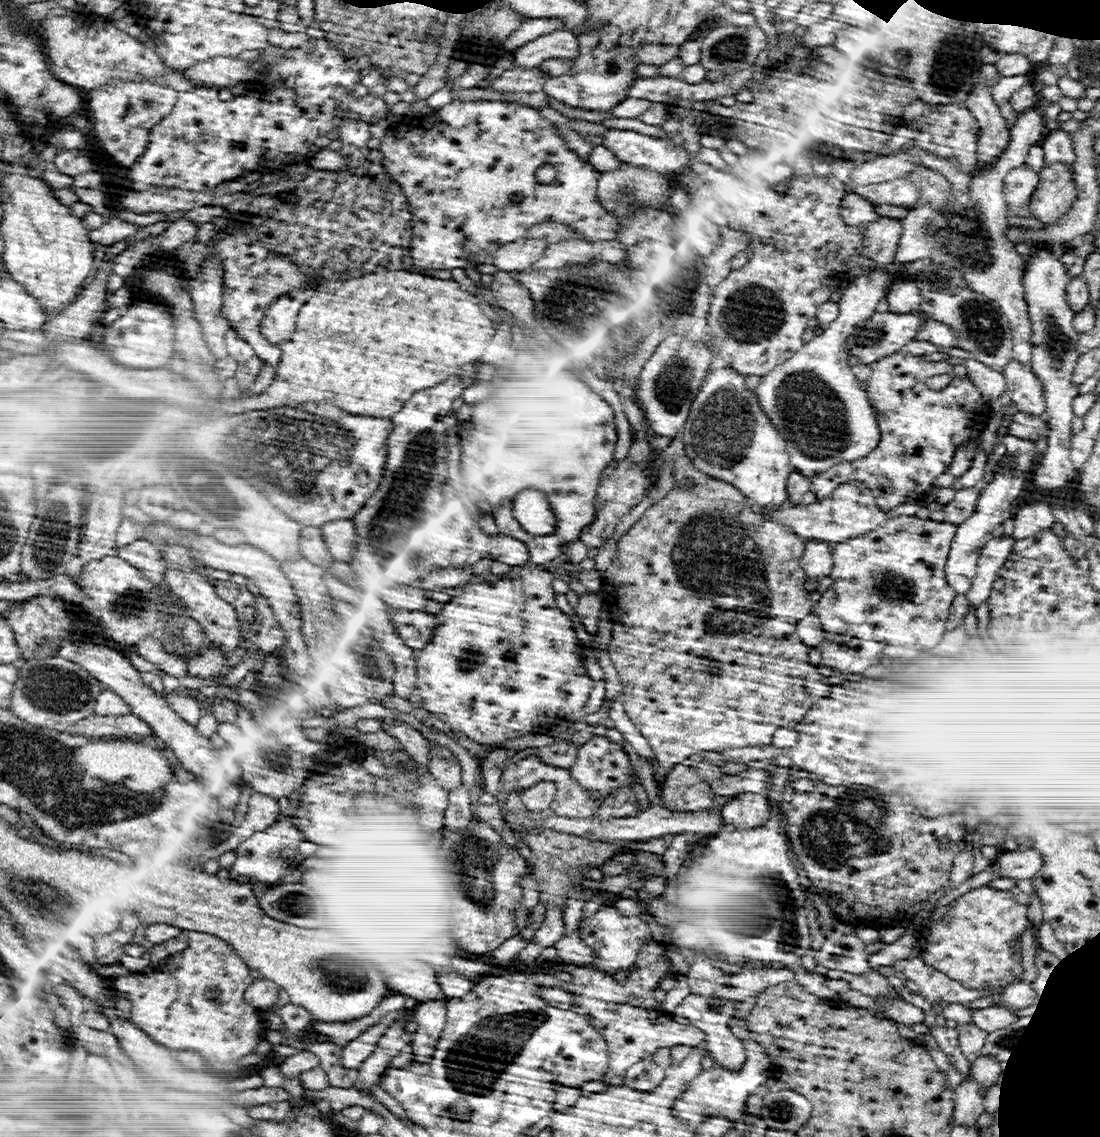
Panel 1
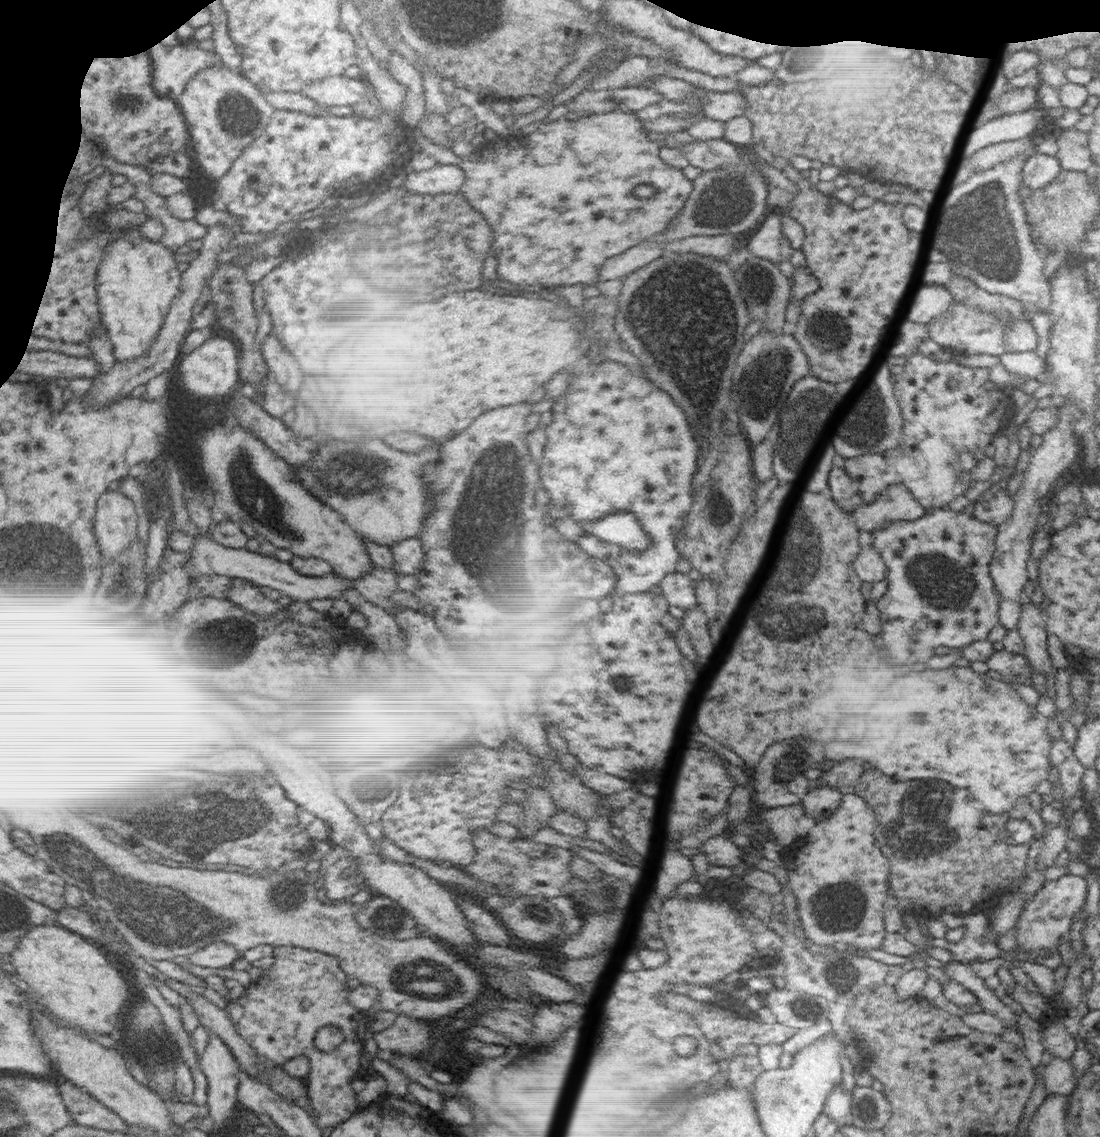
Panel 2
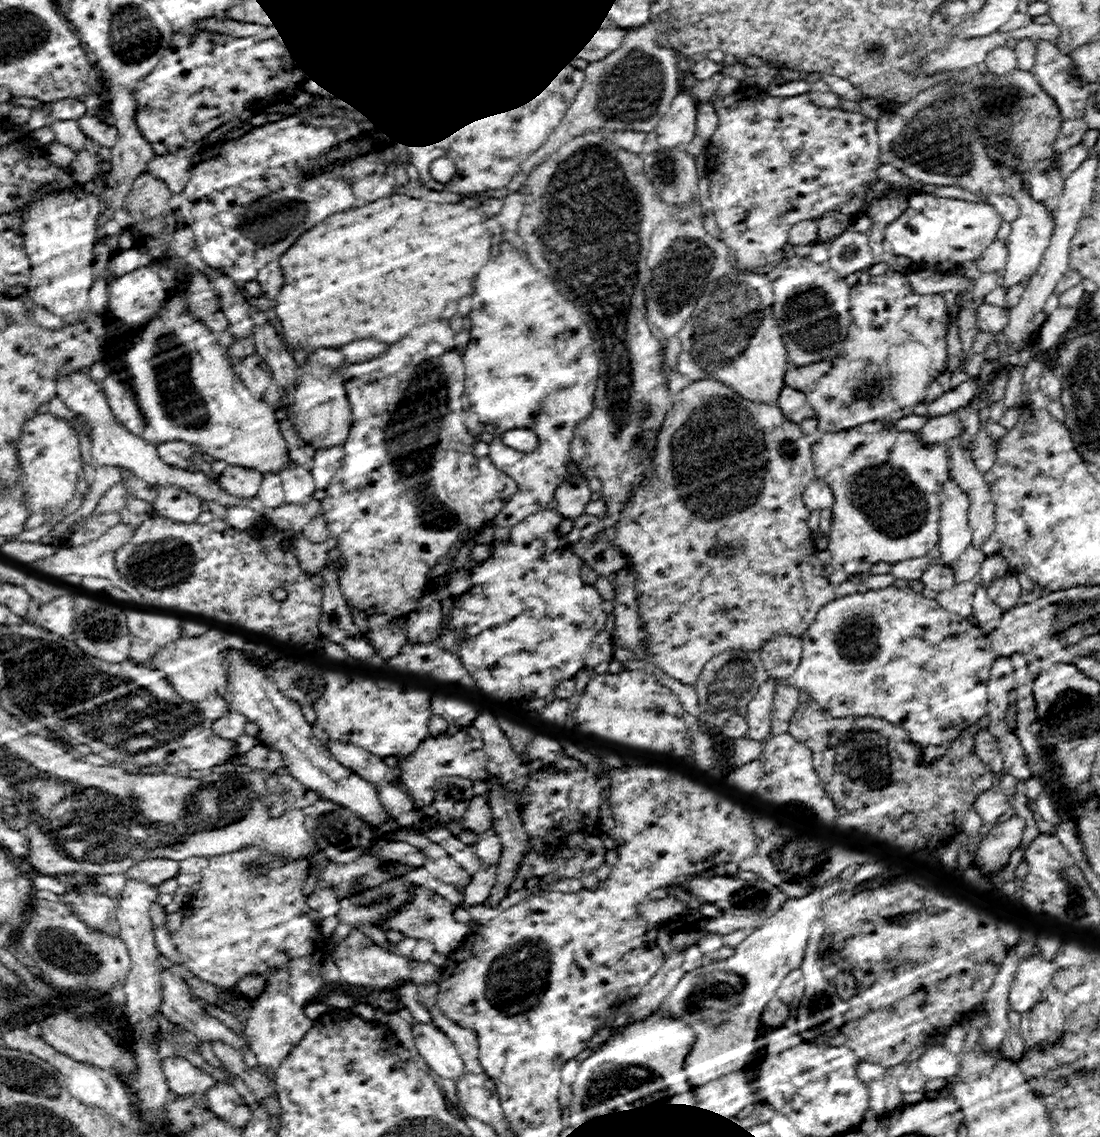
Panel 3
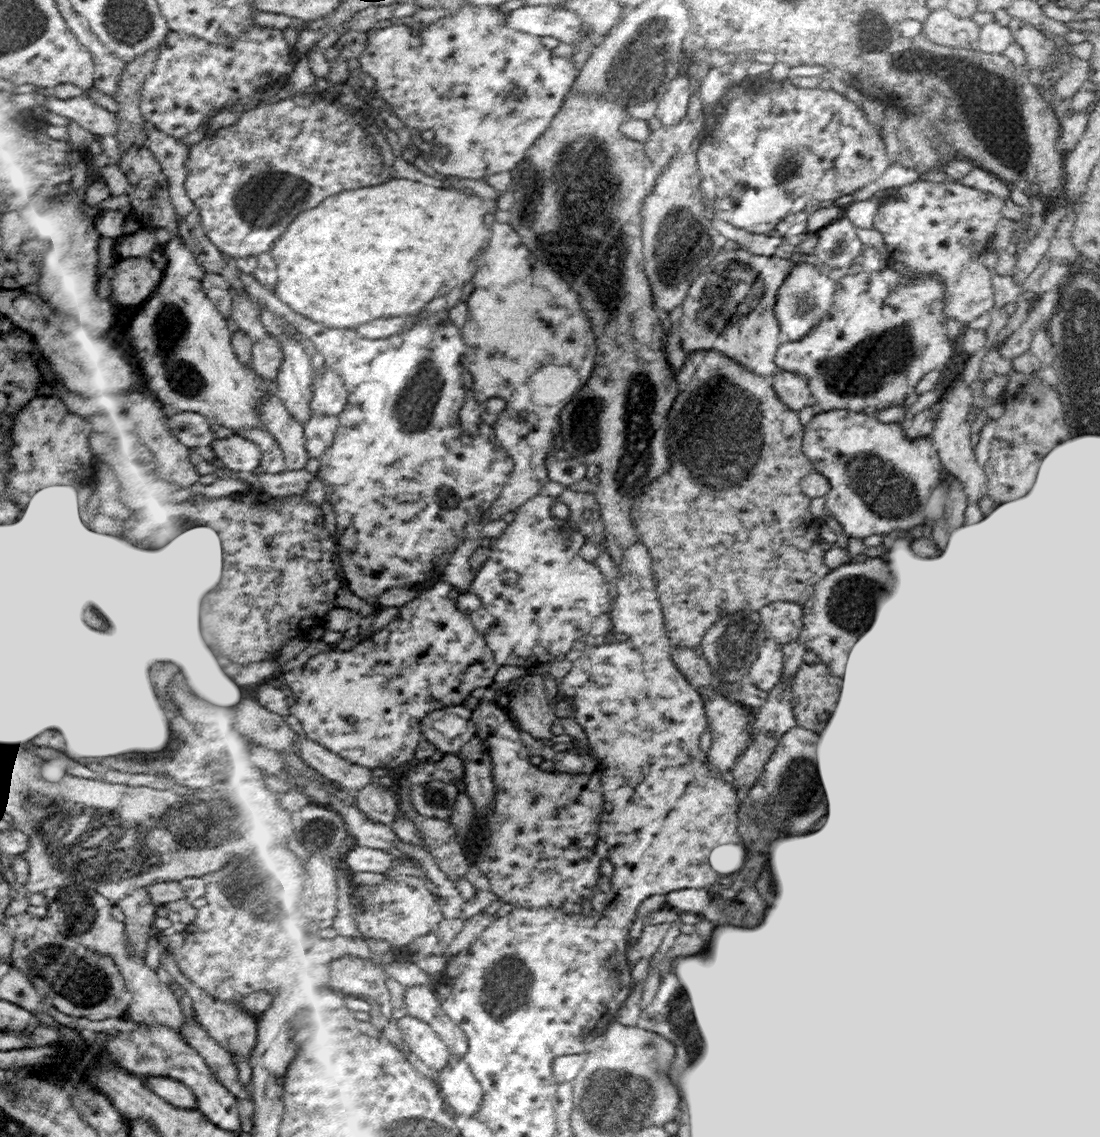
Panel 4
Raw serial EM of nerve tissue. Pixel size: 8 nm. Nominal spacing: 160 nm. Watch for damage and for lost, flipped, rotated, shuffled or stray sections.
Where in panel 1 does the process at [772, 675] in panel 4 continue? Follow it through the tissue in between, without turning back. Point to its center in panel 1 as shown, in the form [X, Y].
[750, 811]

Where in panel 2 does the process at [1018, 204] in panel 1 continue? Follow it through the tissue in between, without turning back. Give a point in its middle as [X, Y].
[1042, 170]

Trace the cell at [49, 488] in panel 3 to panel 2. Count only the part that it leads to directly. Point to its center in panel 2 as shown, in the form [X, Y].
[116, 520]

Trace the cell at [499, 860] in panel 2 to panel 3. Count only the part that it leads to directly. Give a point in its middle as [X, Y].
[463, 755]

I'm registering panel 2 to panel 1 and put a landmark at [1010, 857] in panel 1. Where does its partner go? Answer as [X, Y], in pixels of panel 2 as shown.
[1084, 845]

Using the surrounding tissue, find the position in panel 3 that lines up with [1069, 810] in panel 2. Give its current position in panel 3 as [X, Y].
[1011, 747]

